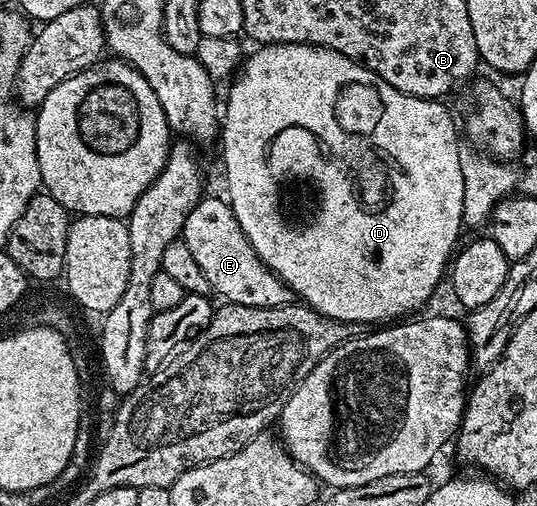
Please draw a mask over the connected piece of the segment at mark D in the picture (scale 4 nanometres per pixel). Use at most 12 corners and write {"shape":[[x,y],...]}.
{"shape":[[315,44],[229,85],[225,195],[341,324],[417,313],[464,231],[443,101]]}

